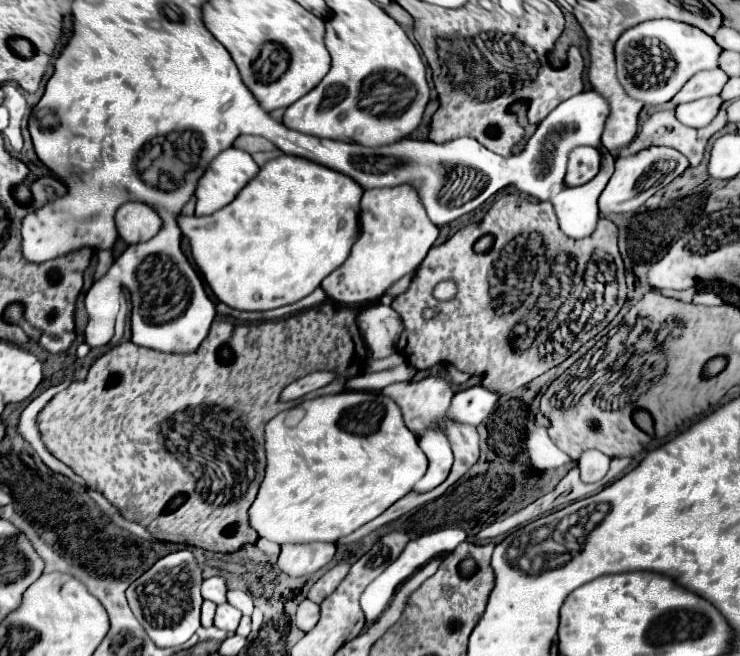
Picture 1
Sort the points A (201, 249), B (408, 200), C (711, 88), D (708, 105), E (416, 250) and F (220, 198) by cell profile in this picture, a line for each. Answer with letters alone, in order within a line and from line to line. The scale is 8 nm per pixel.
A
B E
C
D
F

